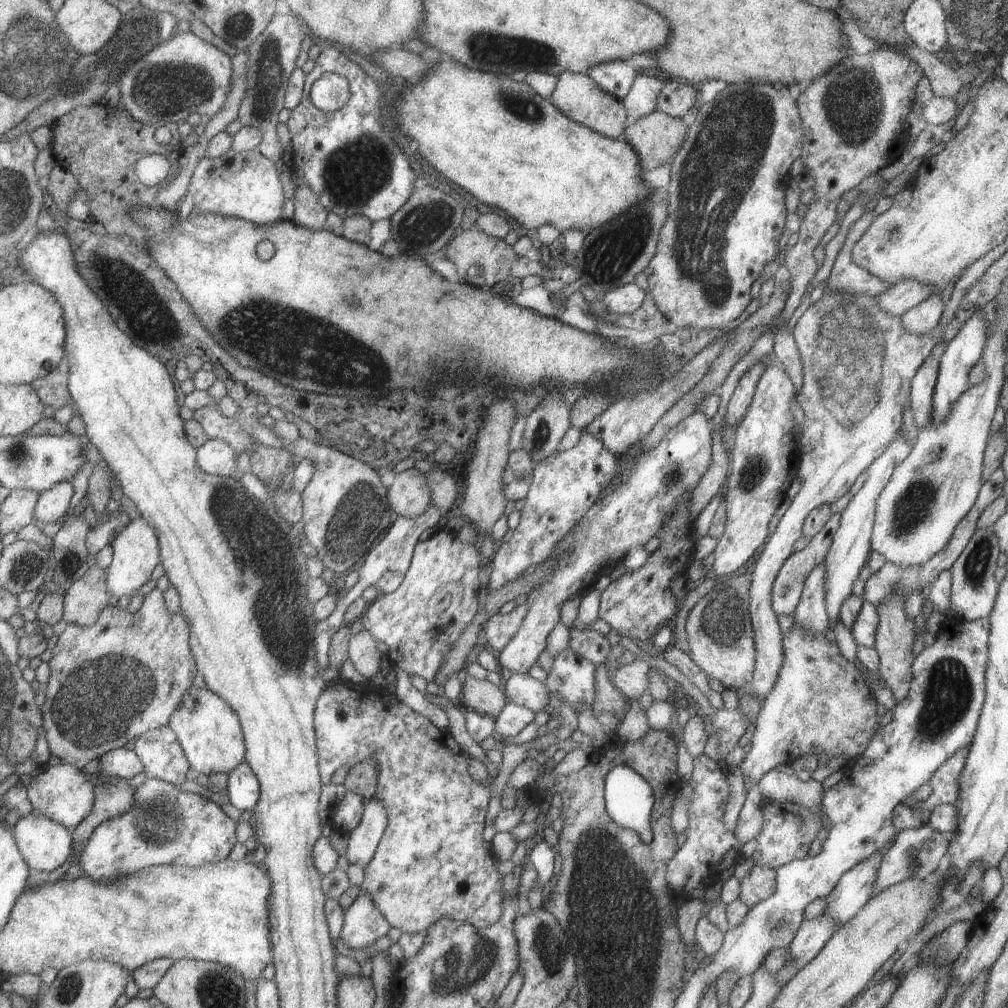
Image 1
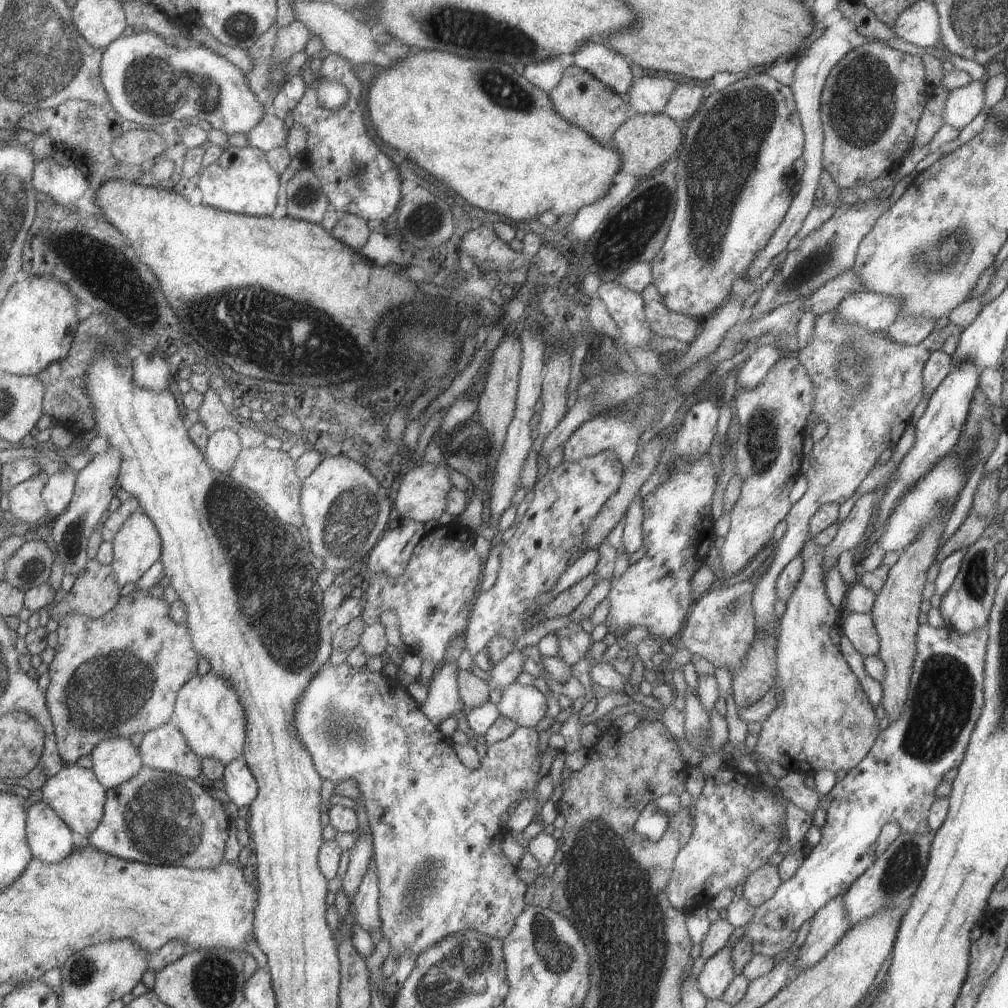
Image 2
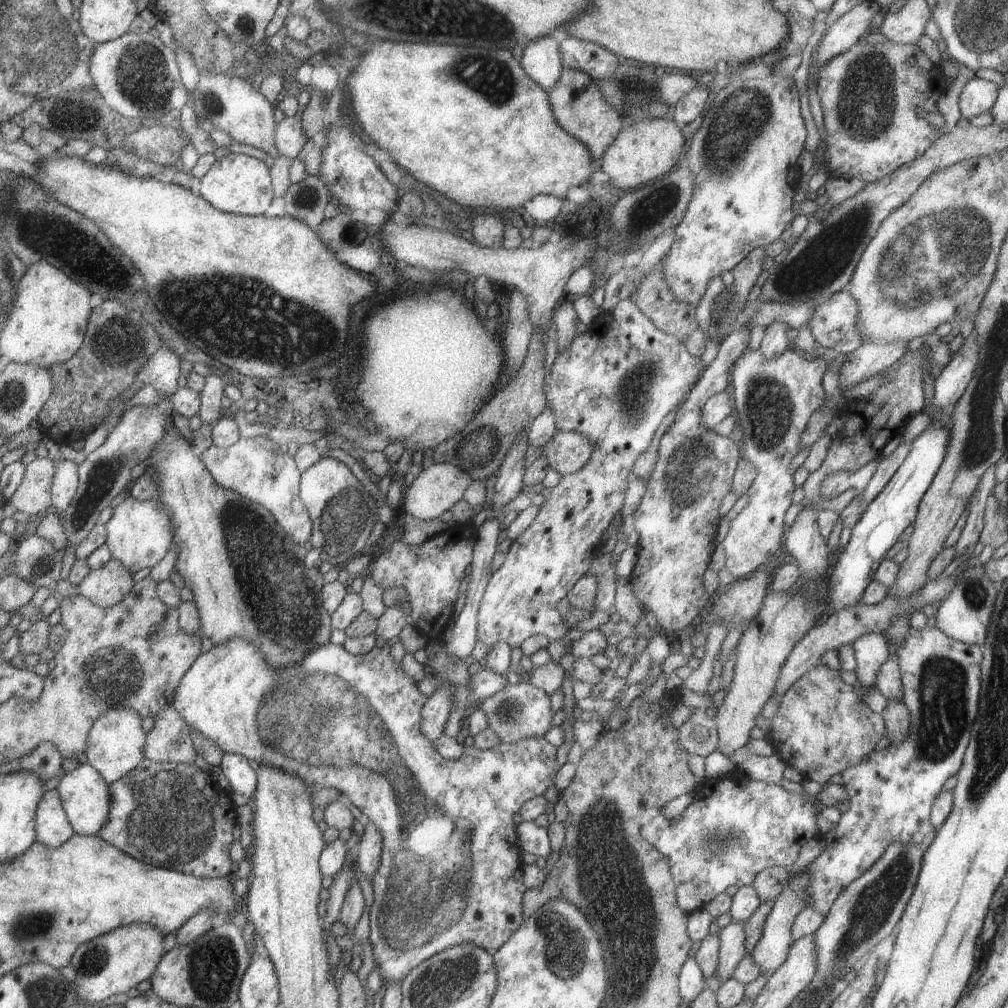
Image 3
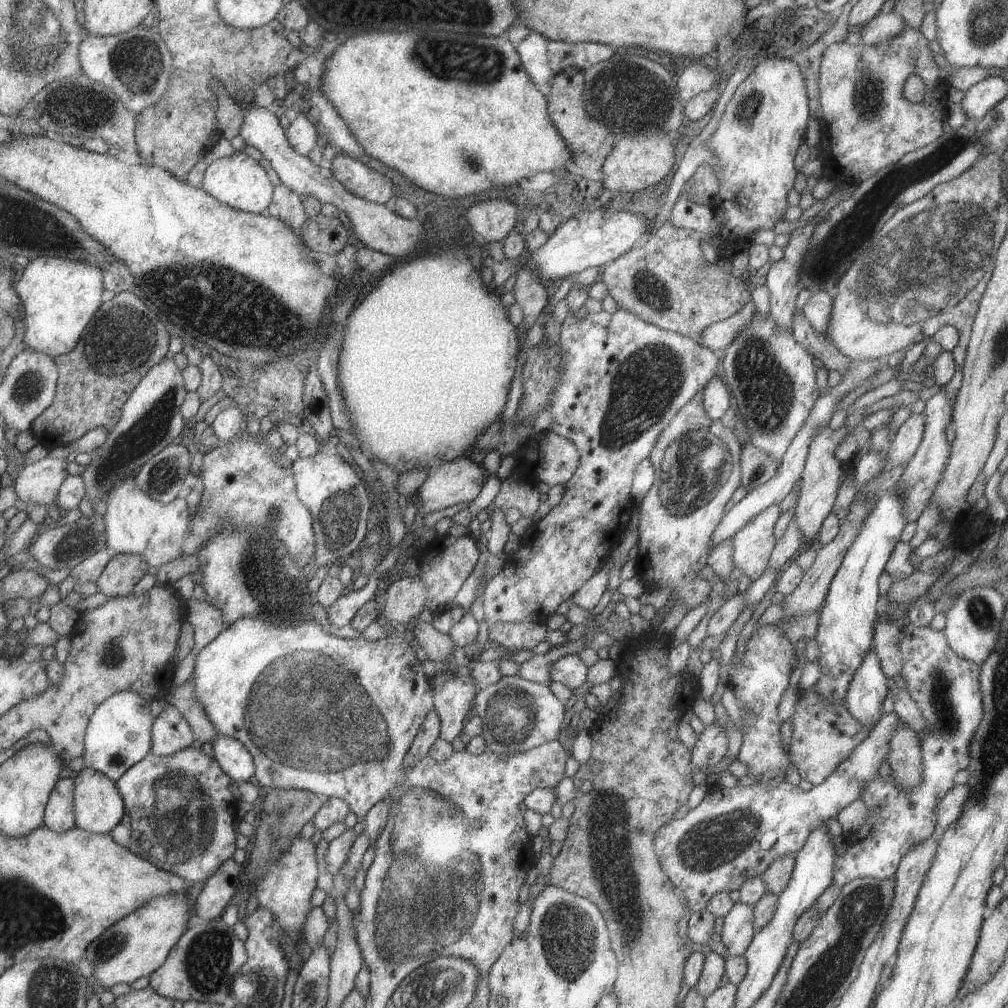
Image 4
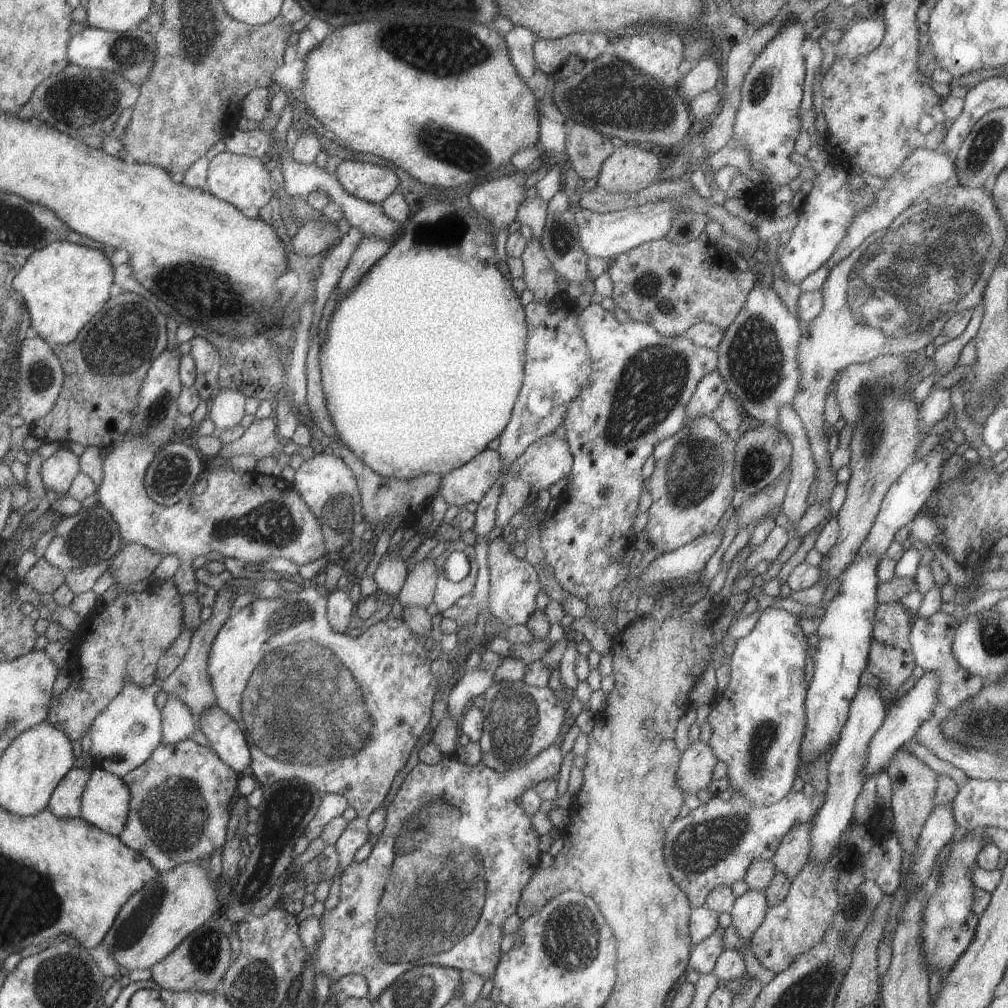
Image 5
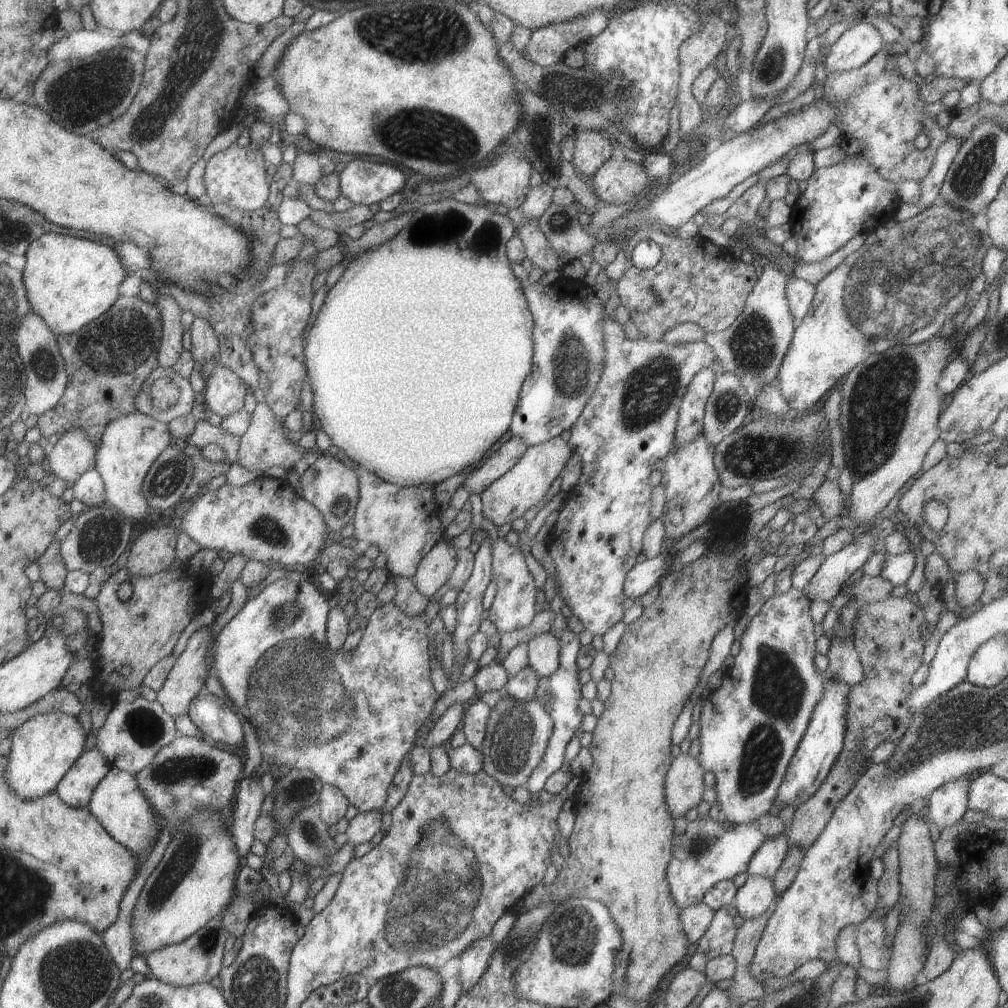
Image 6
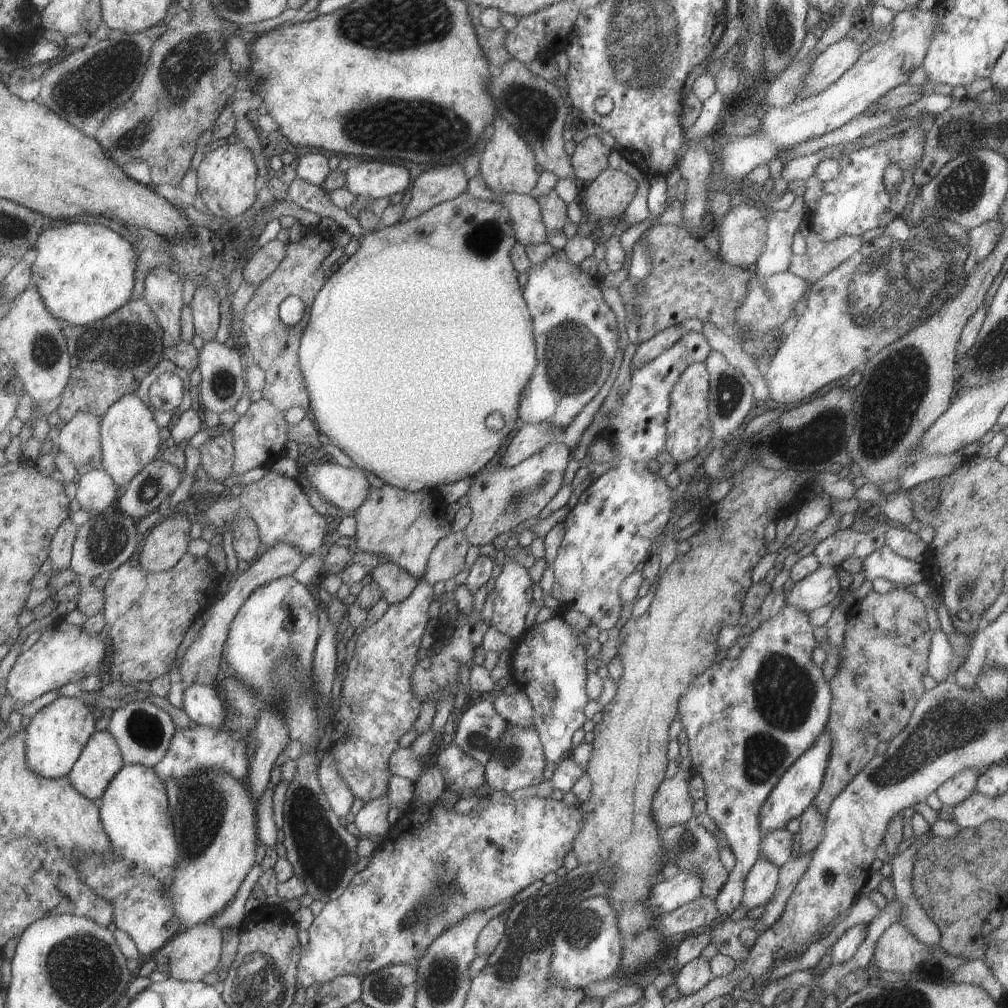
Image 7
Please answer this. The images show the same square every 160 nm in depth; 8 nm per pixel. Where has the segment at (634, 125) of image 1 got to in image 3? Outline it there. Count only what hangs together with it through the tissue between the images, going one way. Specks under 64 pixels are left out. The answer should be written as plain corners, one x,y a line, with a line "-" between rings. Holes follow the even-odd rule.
651,118
639,122
624,123
615,140
607,146
599,166
609,178
608,185
623,192
635,189
653,178
664,176
674,167
683,150
683,136
669,119

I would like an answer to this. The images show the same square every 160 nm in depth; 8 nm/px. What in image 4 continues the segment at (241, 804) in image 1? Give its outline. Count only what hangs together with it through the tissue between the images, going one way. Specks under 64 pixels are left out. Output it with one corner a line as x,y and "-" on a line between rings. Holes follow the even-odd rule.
217,733
211,745
212,757
230,780
238,783
255,779
252,756
241,742

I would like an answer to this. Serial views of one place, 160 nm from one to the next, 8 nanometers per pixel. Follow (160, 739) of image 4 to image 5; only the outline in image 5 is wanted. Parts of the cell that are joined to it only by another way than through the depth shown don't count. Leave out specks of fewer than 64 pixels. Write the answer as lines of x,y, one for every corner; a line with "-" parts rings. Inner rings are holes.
168,696
160,710
162,742
175,744
189,739
191,732
197,728
197,717
176,696

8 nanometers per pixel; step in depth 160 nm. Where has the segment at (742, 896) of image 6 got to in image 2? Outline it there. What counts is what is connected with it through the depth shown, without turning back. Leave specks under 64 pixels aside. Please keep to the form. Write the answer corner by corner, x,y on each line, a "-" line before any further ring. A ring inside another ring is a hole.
731,944
718,950
711,958
705,960
700,974
695,978
698,989
705,998
720,999
735,976
731,951

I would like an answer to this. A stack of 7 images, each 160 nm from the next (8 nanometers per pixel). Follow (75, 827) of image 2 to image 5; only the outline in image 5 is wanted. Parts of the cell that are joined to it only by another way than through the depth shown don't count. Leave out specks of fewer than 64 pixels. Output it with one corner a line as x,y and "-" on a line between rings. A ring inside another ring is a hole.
92,767
80,800
80,817
84,818
85,822
96,826
107,834
118,837
126,823
129,803
129,789
121,777
108,773
106,770

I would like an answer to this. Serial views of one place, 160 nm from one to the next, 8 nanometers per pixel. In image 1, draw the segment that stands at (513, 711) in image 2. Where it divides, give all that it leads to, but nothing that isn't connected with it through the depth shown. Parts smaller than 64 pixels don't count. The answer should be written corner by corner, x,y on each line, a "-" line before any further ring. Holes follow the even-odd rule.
527,673
512,674
502,682
502,691
507,703
525,707
531,712
539,712
548,704
548,690
544,683
537,682

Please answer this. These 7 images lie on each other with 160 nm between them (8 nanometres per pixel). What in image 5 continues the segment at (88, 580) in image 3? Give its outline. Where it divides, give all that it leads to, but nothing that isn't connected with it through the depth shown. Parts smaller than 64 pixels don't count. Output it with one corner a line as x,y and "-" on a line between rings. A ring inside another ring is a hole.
125,543
109,561
113,583
126,587
147,578
164,556
139,543

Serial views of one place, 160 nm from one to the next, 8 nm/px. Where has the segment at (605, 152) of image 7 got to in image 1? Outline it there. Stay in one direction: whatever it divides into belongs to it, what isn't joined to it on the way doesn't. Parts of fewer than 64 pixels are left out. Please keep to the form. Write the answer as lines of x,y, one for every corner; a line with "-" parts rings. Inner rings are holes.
563,71
559,74
550,96
550,101
567,118
578,122
596,133
610,139
621,140
623,138
623,122
627,119
624,104
612,94
601,90
595,81
585,73
572,73

